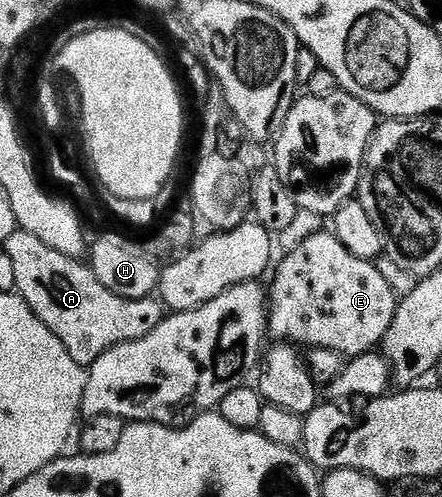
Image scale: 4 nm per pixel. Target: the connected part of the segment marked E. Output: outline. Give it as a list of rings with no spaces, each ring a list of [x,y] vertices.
[[[332,231],[313,232],[306,240],[301,240],[285,257],[276,265],[275,271],[272,273],[273,285],[267,288],[267,309],[268,309],[268,327],[267,332],[274,341],[288,342],[294,346],[302,346],[306,349],[310,348],[326,348],[327,350],[335,350],[339,355],[346,358],[352,358],[363,354],[364,352],[374,351],[380,345],[381,339],[387,334],[387,330],[391,330],[391,322],[395,318],[395,310],[399,303],[399,297],[391,290],[391,286],[387,286],[387,278],[383,278],[383,274],[379,274],[376,263],[363,258],[355,258],[355,254],[351,254],[351,250],[347,250],[347,246],[343,246],[343,242],[339,242],[339,238],[333,235]]]

